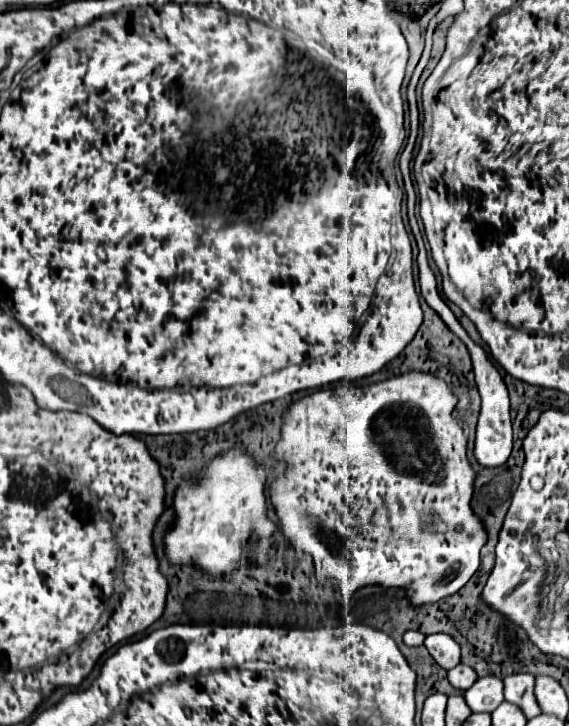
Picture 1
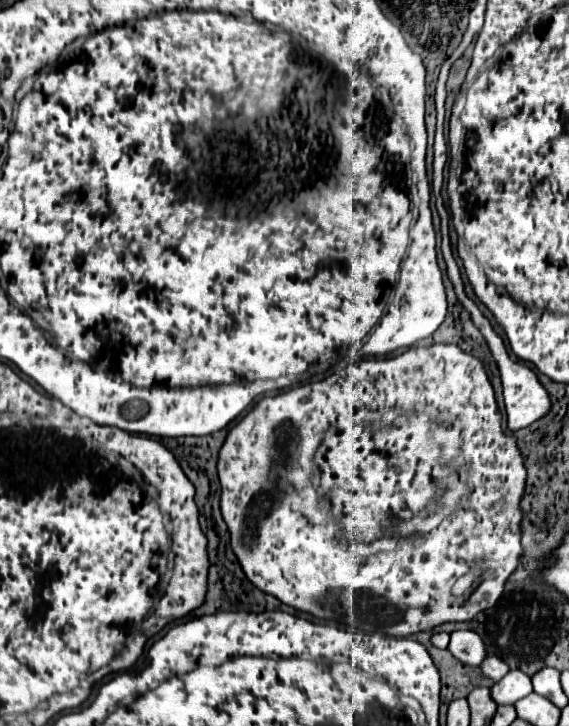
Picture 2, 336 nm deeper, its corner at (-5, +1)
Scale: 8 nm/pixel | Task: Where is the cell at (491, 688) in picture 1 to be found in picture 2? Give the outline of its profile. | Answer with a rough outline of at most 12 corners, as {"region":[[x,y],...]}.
{"region":[[510,670],[490,694],[498,706],[532,692],[530,676]]}

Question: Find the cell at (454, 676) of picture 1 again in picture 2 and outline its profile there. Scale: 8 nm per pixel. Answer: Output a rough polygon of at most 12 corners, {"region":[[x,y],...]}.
{"region":[[496,656],[480,664],[486,678],[498,682],[510,668]]}

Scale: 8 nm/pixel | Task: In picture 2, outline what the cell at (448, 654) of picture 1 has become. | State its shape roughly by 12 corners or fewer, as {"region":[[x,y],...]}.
{"region":[[472,630],[450,634],[448,650],[468,666],[486,658],[482,638]]}

